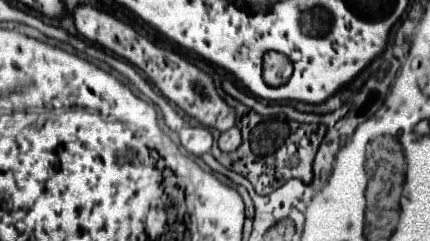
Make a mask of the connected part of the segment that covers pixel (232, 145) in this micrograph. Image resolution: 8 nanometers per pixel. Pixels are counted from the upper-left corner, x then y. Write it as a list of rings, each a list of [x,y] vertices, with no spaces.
[[[237,127],[221,133],[221,137],[219,137],[219,149],[221,149],[221,151],[225,151],[225,153],[237,151],[239,145],[241,145],[241,133],[239,133]]]

